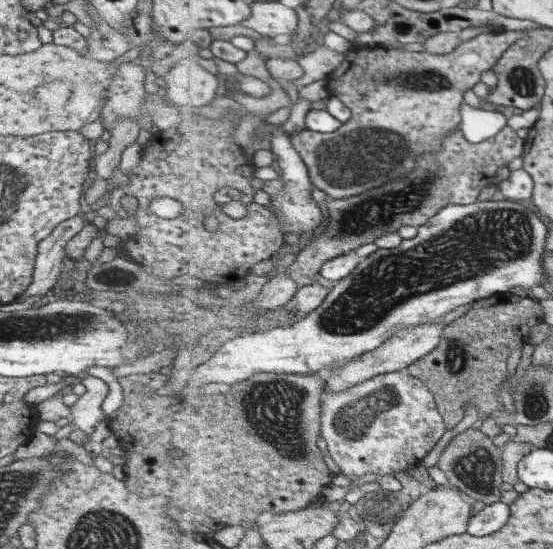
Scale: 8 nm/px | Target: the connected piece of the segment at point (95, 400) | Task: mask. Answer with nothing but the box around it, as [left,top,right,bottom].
[71,375,109,435]

